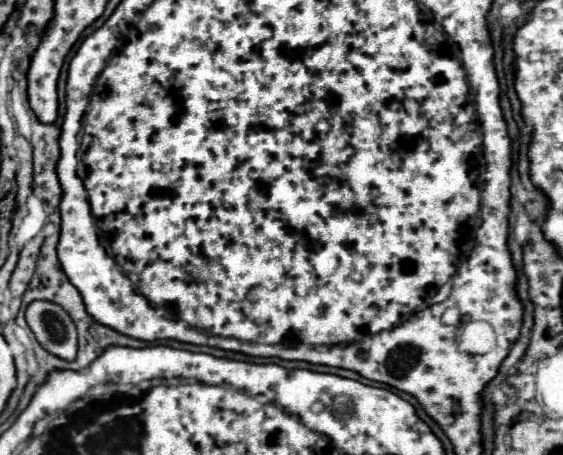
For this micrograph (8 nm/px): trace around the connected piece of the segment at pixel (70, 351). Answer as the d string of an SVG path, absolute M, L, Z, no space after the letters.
M34 301L26 309L26 321L38 343L52 355L74 361L78 351L76 325L70 315L56 303Z

